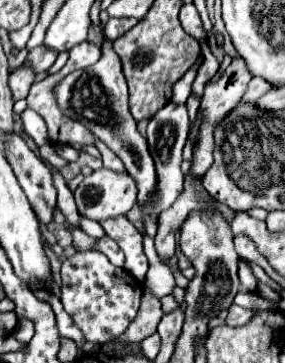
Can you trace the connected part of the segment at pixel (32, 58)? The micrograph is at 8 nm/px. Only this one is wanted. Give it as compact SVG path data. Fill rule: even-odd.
M39 46L29 52L29 56L25 58L25 64L39 74L39 72L45 72L55 62L55 58L57 54L53 54L53 50L45 50L45 46Z

